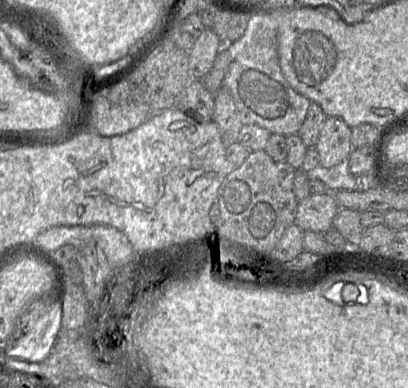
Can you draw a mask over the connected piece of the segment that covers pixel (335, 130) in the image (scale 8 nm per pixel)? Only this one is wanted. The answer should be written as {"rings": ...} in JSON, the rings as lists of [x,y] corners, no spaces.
{"rings":[[[327,117],[321,126],[315,149],[319,164],[331,168],[347,159],[353,150],[351,128],[338,117]]]}

